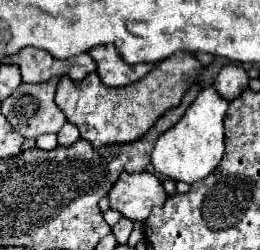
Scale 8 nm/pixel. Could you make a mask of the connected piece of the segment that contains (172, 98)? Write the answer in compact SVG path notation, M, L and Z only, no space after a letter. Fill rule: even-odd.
M185 53L157 63L149 71L149 75L145 75L137 83L117 89L105 87L97 73L89 73L79 83L69 77L61 77L55 101L65 113L67 121L77 125L81 137L89 141L95 149L111 143L133 143L141 139L165 111L181 103L183 95L189 91L189 87L201 73L203 65L191 53Z

